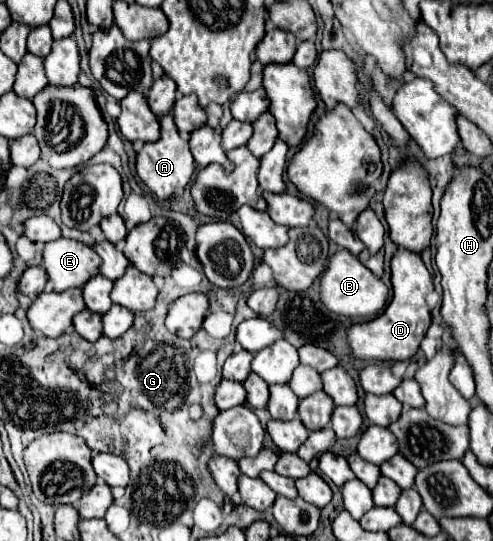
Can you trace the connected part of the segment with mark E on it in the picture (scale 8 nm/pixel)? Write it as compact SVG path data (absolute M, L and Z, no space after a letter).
M61 237L45 245L43 267L53 291L67 291L85 285L99 273L99 255L81 241Z

